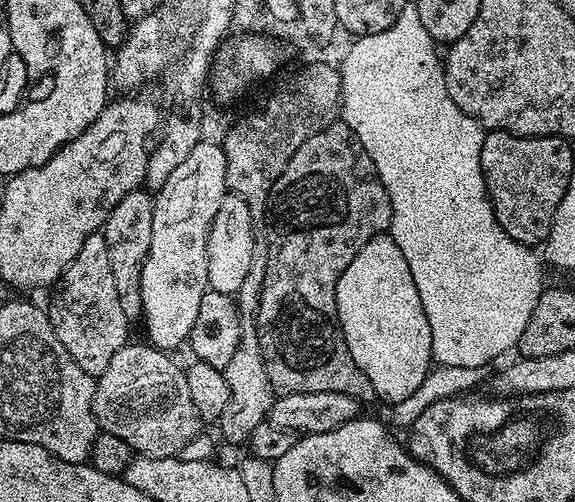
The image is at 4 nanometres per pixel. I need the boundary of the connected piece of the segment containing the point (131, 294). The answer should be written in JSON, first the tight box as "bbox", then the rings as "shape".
{"bbox":[102,191,153,322],"shape":[[[136,191],[125,195],[117,207],[107,217],[102,227],[102,235],[109,247],[109,263],[113,263],[113,279],[117,283],[117,295],[121,299],[121,307],[125,311],[128,322],[140,320],[143,312],[143,300],[139,294],[141,271],[145,259],[149,255],[150,244],[153,243],[153,207],[152,194],[147,191]]]}

